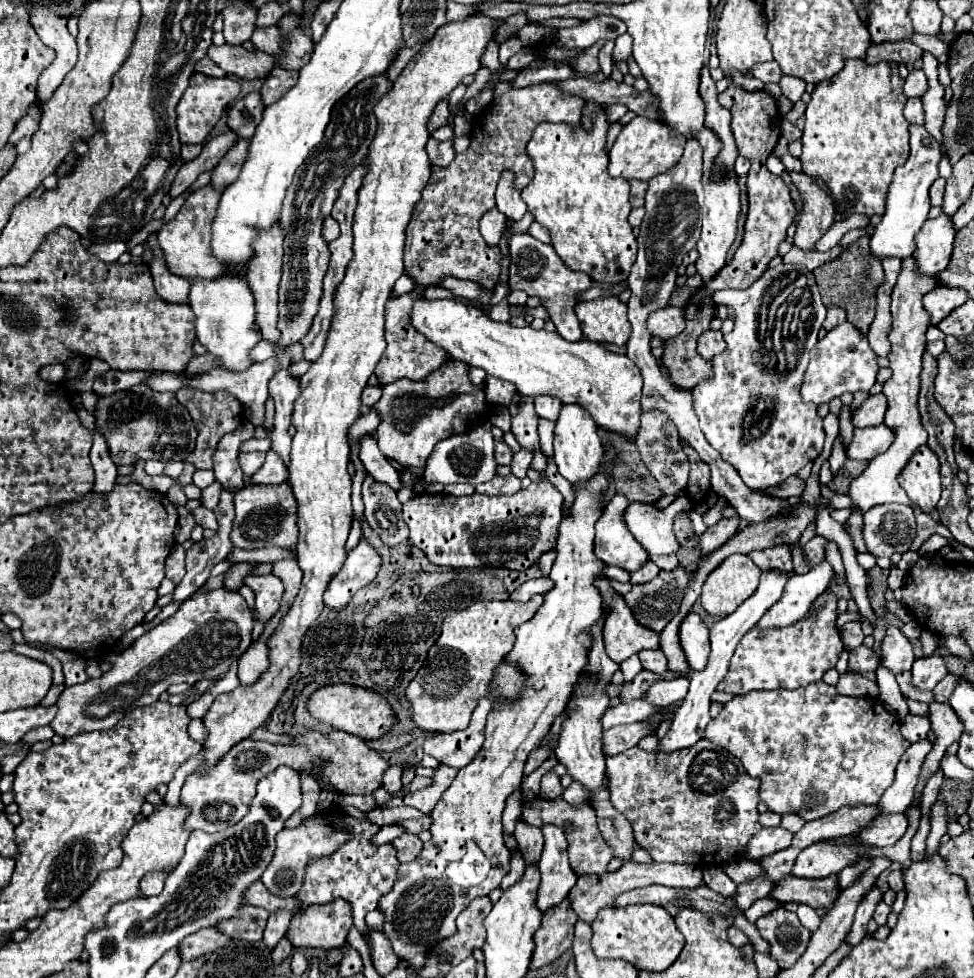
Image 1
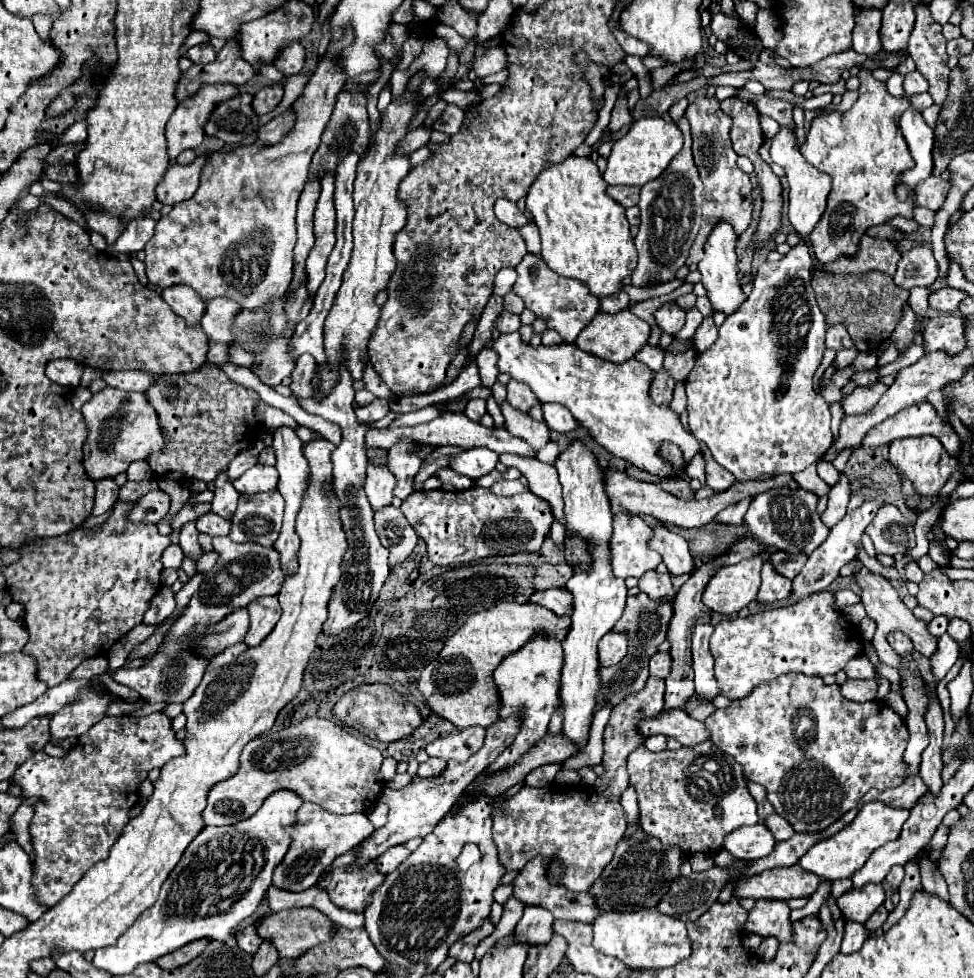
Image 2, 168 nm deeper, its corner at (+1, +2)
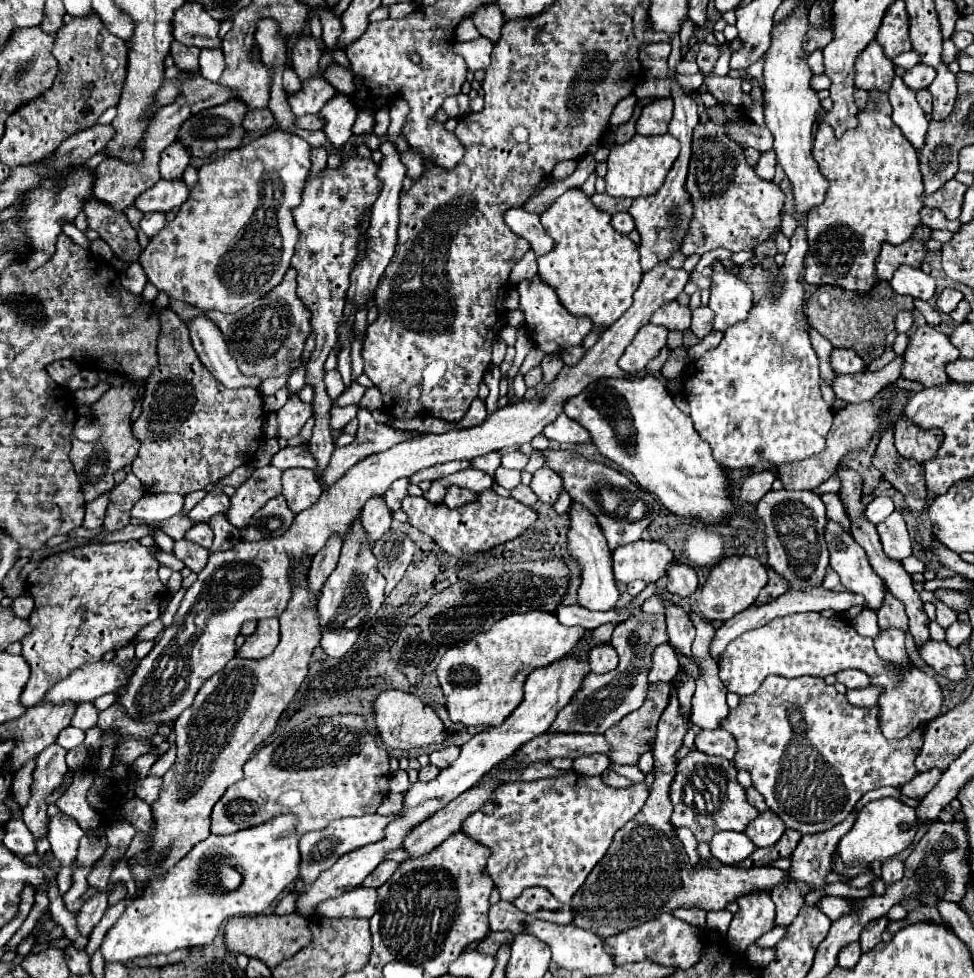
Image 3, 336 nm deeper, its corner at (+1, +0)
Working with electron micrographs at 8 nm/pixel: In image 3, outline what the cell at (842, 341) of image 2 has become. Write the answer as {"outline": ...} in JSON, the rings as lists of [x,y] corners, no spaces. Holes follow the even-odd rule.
{"outline":[[[835,348],[831,354],[831,366],[843,374],[853,374],[853,372],[865,370],[863,360],[853,350],[839,350],[839,348]]]}

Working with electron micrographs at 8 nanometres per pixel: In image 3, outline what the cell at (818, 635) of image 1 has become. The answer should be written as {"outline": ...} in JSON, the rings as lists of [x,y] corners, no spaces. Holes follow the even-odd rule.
{"outline":[[[817,612],[791,614],[775,618],[769,624],[749,630],[737,640],[733,640],[719,658],[719,678],[729,692],[739,696],[753,694],[769,674],[799,678],[799,676],[819,676],[837,674],[845,668],[863,670],[873,686],[879,686],[883,694],[877,698],[879,726],[885,738],[905,738],[913,730],[931,722],[941,714],[943,690],[933,676],[921,672],[919,668],[901,674],[893,670],[889,662],[881,662],[873,648],[871,638],[863,638],[855,632],[849,620],[843,618],[823,618]]]}

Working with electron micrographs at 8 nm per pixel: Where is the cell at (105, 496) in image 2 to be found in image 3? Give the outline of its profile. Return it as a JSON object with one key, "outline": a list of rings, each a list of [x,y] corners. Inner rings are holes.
{"outline":[[[103,494],[91,504],[85,506],[85,518],[83,518],[83,528],[99,528],[103,524],[103,516],[109,504],[109,496]]]}

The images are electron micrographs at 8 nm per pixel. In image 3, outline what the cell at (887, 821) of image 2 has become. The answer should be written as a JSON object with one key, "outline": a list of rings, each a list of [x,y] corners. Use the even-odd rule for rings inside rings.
{"outline":[[[879,798],[863,806],[853,824],[853,830],[849,830],[849,834],[845,834],[845,838],[841,838],[841,842],[837,844],[835,856],[841,858],[845,864],[851,864],[853,860],[863,860],[871,864],[873,860],[893,858],[895,854],[901,854],[905,848],[911,846],[919,826],[921,824],[917,822],[915,808],[907,806],[899,798]]]}

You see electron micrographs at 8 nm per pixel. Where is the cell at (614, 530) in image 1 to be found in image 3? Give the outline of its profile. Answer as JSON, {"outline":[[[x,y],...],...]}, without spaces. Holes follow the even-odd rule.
{"outline":[[[637,540],[631,544],[619,546],[613,552],[613,574],[619,584],[629,584],[633,580],[643,580],[647,584],[657,582],[661,576],[667,574],[667,568],[671,564],[673,564],[673,552],[665,544],[653,542],[653,540]]]}

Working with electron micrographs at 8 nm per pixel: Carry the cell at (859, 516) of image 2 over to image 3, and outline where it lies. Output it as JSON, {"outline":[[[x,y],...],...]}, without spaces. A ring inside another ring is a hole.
{"outline":[[[877,496],[865,510],[865,518],[869,518],[873,524],[883,522],[893,512],[893,500],[889,496]]]}

